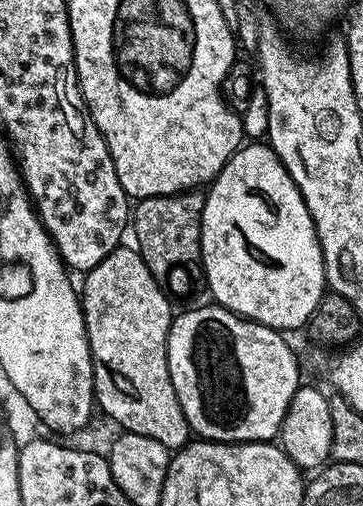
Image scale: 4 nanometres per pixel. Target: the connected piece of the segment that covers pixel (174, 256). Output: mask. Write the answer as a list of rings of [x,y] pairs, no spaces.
[[[200,189],[185,190],[181,194],[164,194],[140,199],[131,210],[131,230],[137,233],[135,248],[143,256],[151,276],[161,285],[170,299],[185,298],[193,290],[193,281],[199,278],[201,262],[201,213],[205,207],[205,194]]]

